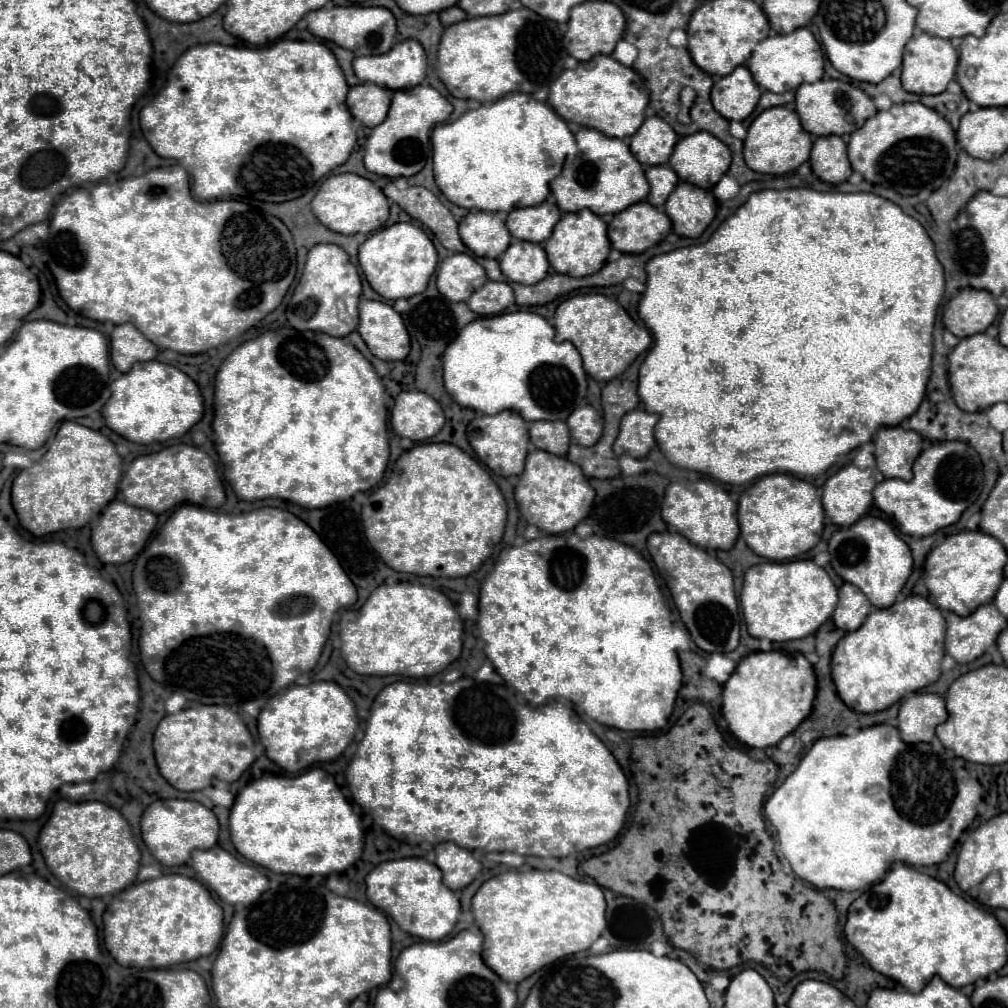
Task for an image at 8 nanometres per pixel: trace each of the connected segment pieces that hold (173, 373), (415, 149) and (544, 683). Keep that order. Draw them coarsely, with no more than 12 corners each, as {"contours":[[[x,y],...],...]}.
{"contours":[[[147,361],[111,381],[105,425],[133,443],[183,437],[197,383]],[[431,85],[395,91],[365,141],[365,167],[417,175],[453,113]],[[611,537],[499,553],[477,627],[530,705],[623,731],[681,689],[653,569]]]}

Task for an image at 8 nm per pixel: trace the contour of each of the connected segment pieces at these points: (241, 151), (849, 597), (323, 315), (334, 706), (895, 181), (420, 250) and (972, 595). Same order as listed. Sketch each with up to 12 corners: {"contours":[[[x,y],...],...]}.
{"contours":[[[329,47],[187,49],[140,112],[199,201],[283,203],[357,141]],[[845,583],[833,621],[843,631],[861,627],[871,611],[859,587]],[[333,243],[307,253],[289,301],[299,331],[347,337],[361,277]],[[329,681],[283,689],[257,719],[289,773],[335,761],[355,703]],[[923,103],[877,111],[849,161],[901,195],[955,169],[955,131]],[[421,227],[367,237],[358,262],[373,291],[395,301],[427,289],[437,251]],[[981,531],[931,549],[923,583],[965,617],[993,601],[1007,551]]]}

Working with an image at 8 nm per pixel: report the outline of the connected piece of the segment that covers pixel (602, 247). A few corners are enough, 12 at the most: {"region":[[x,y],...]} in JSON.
{"region":[[565,213],[545,243],[551,267],[593,275],[611,251],[607,223]]}

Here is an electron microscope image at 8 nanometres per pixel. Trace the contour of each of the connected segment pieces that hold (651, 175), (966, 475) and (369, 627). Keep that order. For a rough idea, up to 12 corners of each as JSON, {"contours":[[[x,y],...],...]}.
{"contours":[[[669,165],[645,169],[651,185],[647,201],[663,207],[679,177]],[[933,443],[875,505],[905,535],[957,523],[983,489],[979,453]],[[379,585],[341,623],[359,675],[431,677],[461,655],[440,590]]]}

